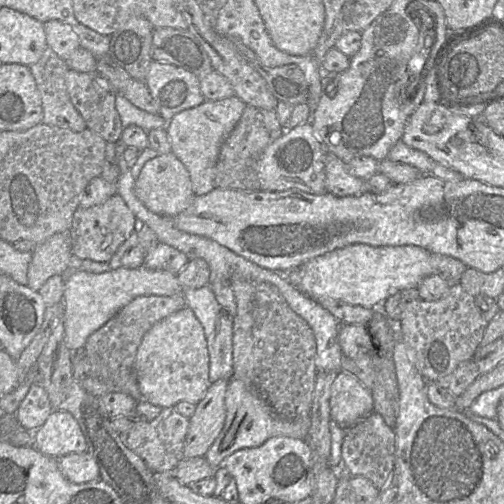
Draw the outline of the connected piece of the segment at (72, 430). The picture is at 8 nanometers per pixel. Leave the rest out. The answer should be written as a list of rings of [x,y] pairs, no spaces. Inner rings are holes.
[[[54,409],[45,423],[35,430],[34,446],[45,455],[54,458],[88,451],[86,439],[78,422],[70,412],[61,409]]]

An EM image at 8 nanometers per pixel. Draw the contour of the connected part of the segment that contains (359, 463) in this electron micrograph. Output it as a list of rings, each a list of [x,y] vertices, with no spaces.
[[[373,411],[346,430],[341,447],[342,466],[350,475],[363,477],[380,489],[386,486],[393,476],[395,452],[394,429],[390,428],[383,418]]]

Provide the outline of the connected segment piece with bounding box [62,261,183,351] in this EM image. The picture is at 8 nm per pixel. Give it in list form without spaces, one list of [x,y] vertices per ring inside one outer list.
[[[74,261],[73,265],[70,265],[71,272],[66,272],[66,282],[64,285],[64,292],[63,292],[63,323],[64,323],[64,340],[66,346],[72,350],[72,351],[81,351],[84,348],[84,345],[89,338],[89,336],[95,332],[97,329],[102,327],[109,319],[111,319],[121,308],[123,308],[125,305],[127,305],[130,301],[132,301],[134,298],[138,296],[175,296],[175,295],[183,295],[183,288],[178,282],[177,275],[173,274],[171,272],[165,271],[165,270],[152,270],[144,267],[143,265],[135,268],[135,269],[128,269],[128,268],[118,268],[114,270],[110,270],[104,273],[94,274],[89,273],[83,270],[76,269],[74,270]]]

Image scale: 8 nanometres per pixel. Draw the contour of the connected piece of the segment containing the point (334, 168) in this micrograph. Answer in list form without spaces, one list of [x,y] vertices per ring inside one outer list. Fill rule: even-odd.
[[[326,151],[326,193],[338,196],[356,196],[366,192],[364,181],[351,175],[339,158]]]

